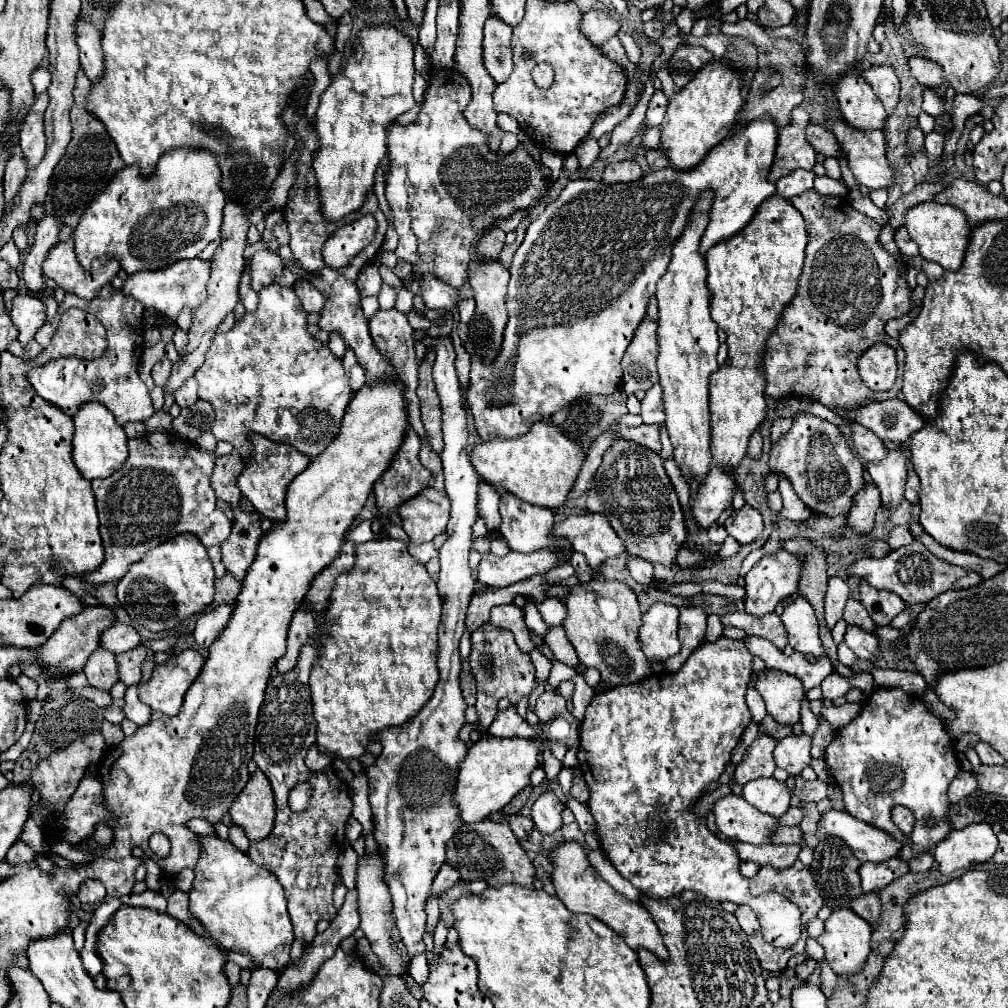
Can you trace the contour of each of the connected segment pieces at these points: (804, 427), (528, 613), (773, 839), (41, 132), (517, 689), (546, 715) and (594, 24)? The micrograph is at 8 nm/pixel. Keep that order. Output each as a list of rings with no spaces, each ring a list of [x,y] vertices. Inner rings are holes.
[[[797,414],[791,430],[771,446],[769,466],[771,470],[781,472],[793,484],[797,496],[811,512],[825,516],[847,514],[855,494],[859,494],[865,484],[863,464],[851,452],[839,428],[809,414]]]
[[[527,602],[527,604],[525,604],[525,622],[527,622],[527,628],[529,628],[531,632],[539,634],[539,636],[545,636],[547,630],[549,630],[549,626],[543,622],[543,618],[541,618],[541,614],[537,612],[537,608],[535,608],[533,602]]]
[[[777,826],[775,832],[769,836],[771,844],[799,844],[801,840],[801,828],[799,826]]]
[[[37,94],[35,96],[35,104],[31,106],[31,110],[25,116],[25,122],[21,126],[21,150],[23,156],[27,160],[27,166],[35,166],[41,162],[41,158],[45,156],[45,126],[43,126],[43,112],[49,104],[49,96],[47,94]]]
[[[487,622],[471,634],[471,642],[473,642],[473,650],[471,650],[471,656],[469,656],[469,664],[471,664],[471,672],[475,676],[475,682],[477,682],[477,704],[475,704],[477,718],[479,718],[477,730],[481,734],[485,734],[487,728],[491,726],[495,714],[497,714],[497,702],[501,698],[509,698],[511,702],[519,702],[523,696],[531,694],[533,680],[535,680],[535,668],[533,668],[533,662],[531,662],[529,654],[523,654],[517,648],[517,644],[513,640],[513,634],[509,630],[497,628],[497,626]],[[483,654],[493,656],[493,672],[491,674],[487,674],[485,668],[481,666],[481,656]]]
[[[547,690],[545,694],[541,694],[535,704],[535,714],[541,722],[549,722],[551,718],[555,718],[563,712],[565,712],[565,698],[561,694],[557,694],[555,690]]]
[[[591,10],[583,16],[583,34],[587,34],[587,38],[595,44],[601,46],[607,42],[607,38],[615,36],[621,30],[619,20],[615,20],[613,16],[609,16],[603,10]]]

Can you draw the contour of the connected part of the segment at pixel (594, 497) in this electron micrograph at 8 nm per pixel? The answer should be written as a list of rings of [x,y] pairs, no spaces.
[[[615,438],[605,450],[603,462],[587,492],[587,512],[603,514],[629,554],[651,564],[661,562],[665,566],[675,566],[675,556],[683,546],[687,528],[677,492],[665,474],[659,454],[631,440]]]

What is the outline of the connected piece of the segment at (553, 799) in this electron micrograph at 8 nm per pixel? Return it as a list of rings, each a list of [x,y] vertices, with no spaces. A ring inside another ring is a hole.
[[[543,792],[537,800],[535,800],[535,804],[533,804],[533,808],[531,808],[531,818],[533,818],[533,822],[535,822],[535,826],[537,826],[537,830],[541,832],[541,834],[553,834],[555,830],[559,830],[561,828],[561,810],[563,810],[565,806],[563,806],[563,802],[557,798],[557,794],[555,792]]]

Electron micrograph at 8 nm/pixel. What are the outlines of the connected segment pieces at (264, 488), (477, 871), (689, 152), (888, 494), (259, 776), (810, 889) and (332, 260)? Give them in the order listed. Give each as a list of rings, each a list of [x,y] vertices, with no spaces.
[[[251,434],[249,440],[253,442],[253,452],[245,460],[245,468],[237,478],[237,486],[241,494],[255,506],[255,510],[261,516],[267,516],[269,520],[283,520],[285,518],[285,492],[289,482],[301,474],[309,466],[309,456],[303,456],[291,446],[275,444],[259,434]]]
[[[501,812],[501,822],[495,822],[491,818],[485,818],[475,824],[463,824],[453,838],[447,842],[447,856],[445,862],[453,866],[459,874],[461,880],[471,882],[471,880],[487,880],[489,886],[503,886],[503,884],[521,884],[521,886],[533,886],[533,876],[535,868],[531,860],[527,858],[525,850],[521,848],[519,840],[509,828],[509,816]]]
[[[725,60],[705,64],[695,78],[669,100],[665,120],[661,122],[661,150],[665,152],[669,164],[681,172],[701,164],[709,150],[727,138],[743,104],[741,76],[727,66]]]
[[[901,444],[901,450],[889,450],[883,460],[867,462],[867,472],[881,492],[883,506],[889,510],[895,510],[903,502],[909,456],[911,452],[907,444]]]
[[[257,768],[247,786],[237,794],[233,804],[229,806],[229,816],[233,824],[241,826],[249,840],[263,840],[271,832],[271,824],[275,818],[275,798],[271,796],[271,784],[267,776]]]
[[[799,860],[780,872],[767,864],[750,879],[750,891],[753,895],[770,891],[784,895],[800,908],[805,926],[823,906],[823,898],[809,869]]]
[[[366,214],[353,224],[335,230],[323,246],[325,264],[331,268],[347,266],[353,260],[353,256],[357,256],[373,240],[375,229],[375,218],[371,214]]]

